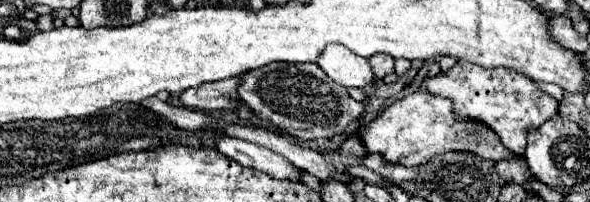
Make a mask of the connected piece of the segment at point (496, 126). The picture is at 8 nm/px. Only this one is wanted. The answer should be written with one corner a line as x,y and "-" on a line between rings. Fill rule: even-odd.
457,62
447,74
427,78
425,84
431,94
453,100
459,118
475,118
487,122
489,128
499,134
503,144
519,156
525,154
529,130
539,128
543,122
559,112
559,102
553,96
543,92
533,80
527,80
525,76
515,76
515,72
507,72
507,68
483,70
475,68
475,64

